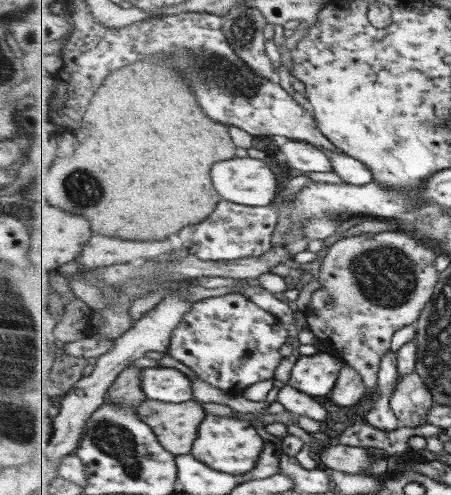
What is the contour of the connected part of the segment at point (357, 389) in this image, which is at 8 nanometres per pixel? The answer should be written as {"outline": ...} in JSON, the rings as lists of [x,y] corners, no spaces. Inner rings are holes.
{"outline":[[[344,359],[344,367],[340,372],[338,383],[330,392],[331,400],[342,407],[354,407],[368,396],[368,388],[362,373],[353,368]]]}

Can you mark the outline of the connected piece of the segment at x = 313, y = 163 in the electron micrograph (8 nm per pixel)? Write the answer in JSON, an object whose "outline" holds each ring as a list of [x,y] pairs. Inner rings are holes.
{"outline":[[[291,140],[280,146],[280,160],[287,166],[300,172],[331,172],[334,170],[332,160],[319,147],[301,140]]]}

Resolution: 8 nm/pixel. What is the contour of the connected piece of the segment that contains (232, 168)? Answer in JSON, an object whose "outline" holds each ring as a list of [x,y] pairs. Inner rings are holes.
{"outline":[[[237,156],[231,160],[221,161],[219,164],[215,164],[212,176],[217,192],[223,199],[235,204],[266,207],[274,202],[280,190],[275,172],[263,162],[263,159]]]}

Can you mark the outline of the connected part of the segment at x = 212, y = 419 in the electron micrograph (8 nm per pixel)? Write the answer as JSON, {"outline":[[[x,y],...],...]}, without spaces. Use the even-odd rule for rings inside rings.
{"outline":[[[207,413],[206,419],[199,428],[198,440],[195,442],[192,456],[218,472],[233,476],[251,474],[257,468],[263,450],[265,450],[265,439],[261,437],[252,422]]]}

